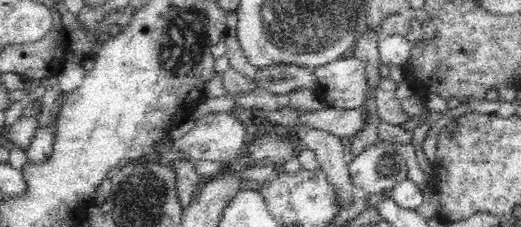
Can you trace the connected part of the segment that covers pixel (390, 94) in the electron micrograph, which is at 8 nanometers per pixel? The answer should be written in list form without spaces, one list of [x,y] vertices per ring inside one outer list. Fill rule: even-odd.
[[[380,78],[378,85],[374,88],[377,114],[382,122],[392,125],[405,126],[409,117],[400,106],[400,100],[396,98],[396,83],[390,78]]]

